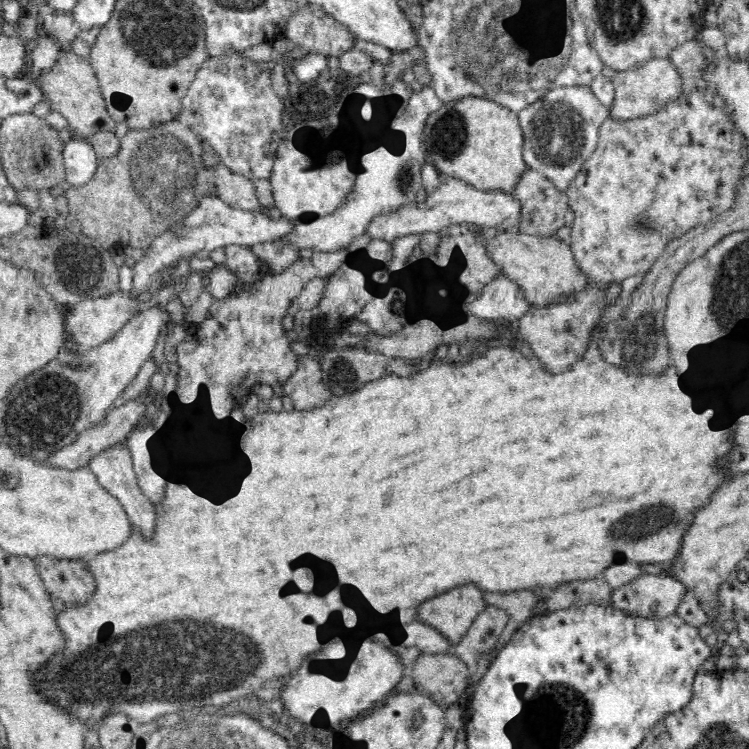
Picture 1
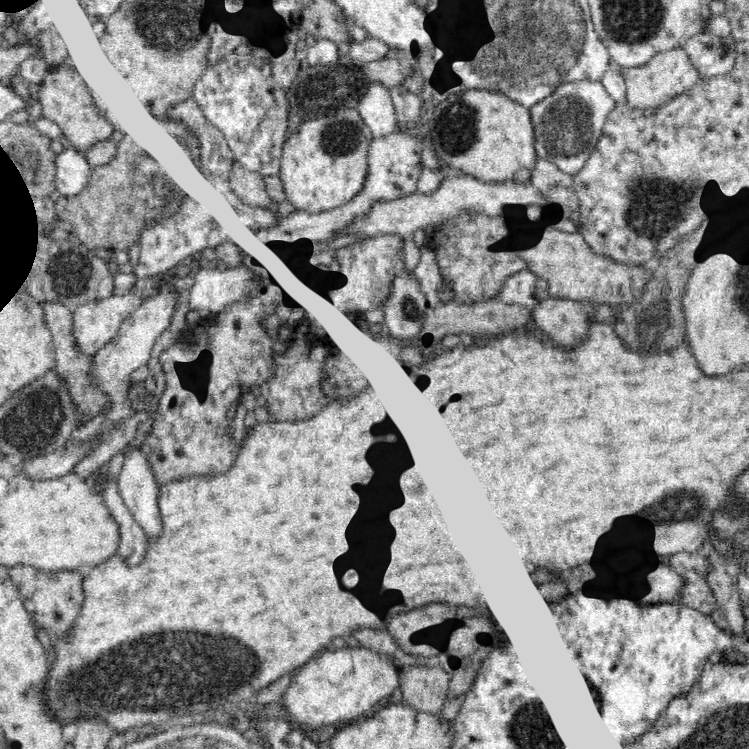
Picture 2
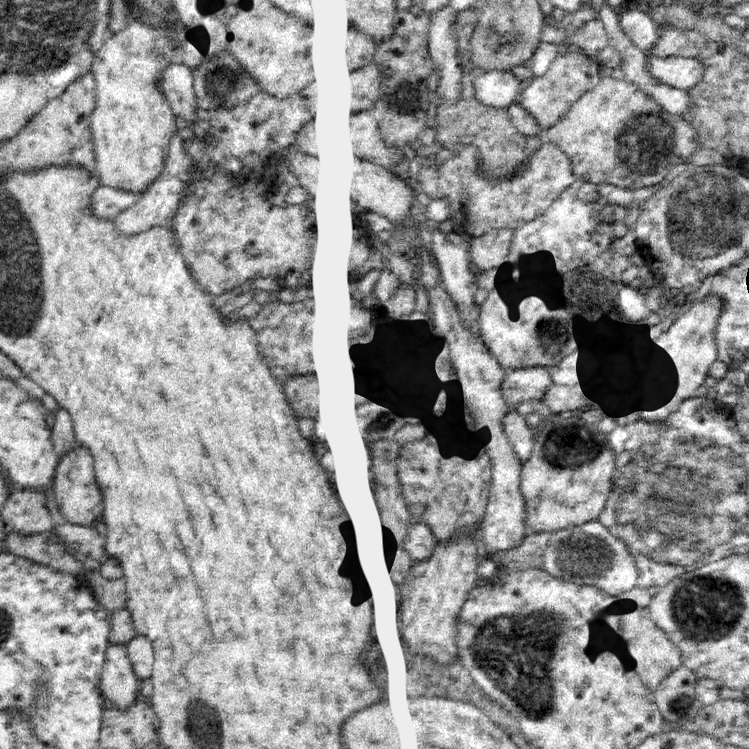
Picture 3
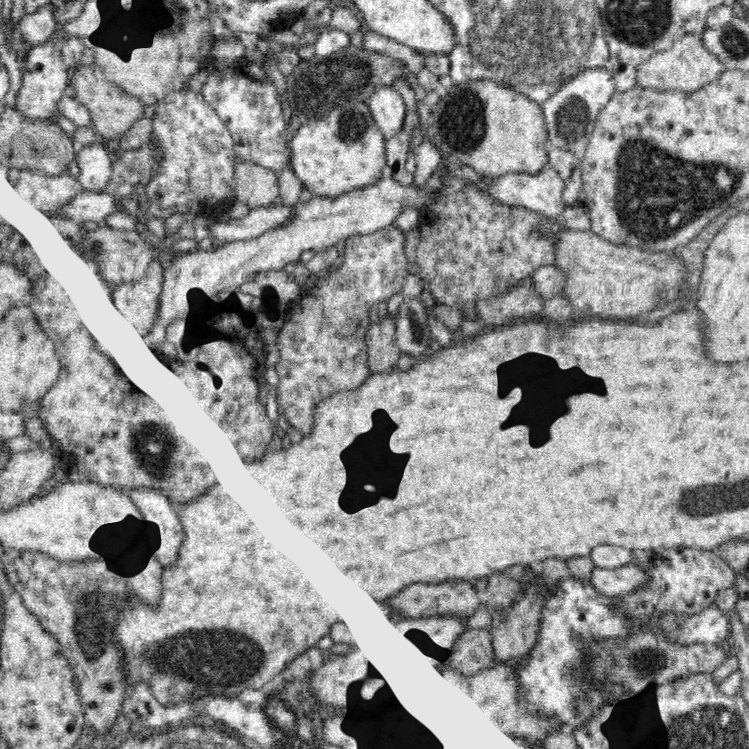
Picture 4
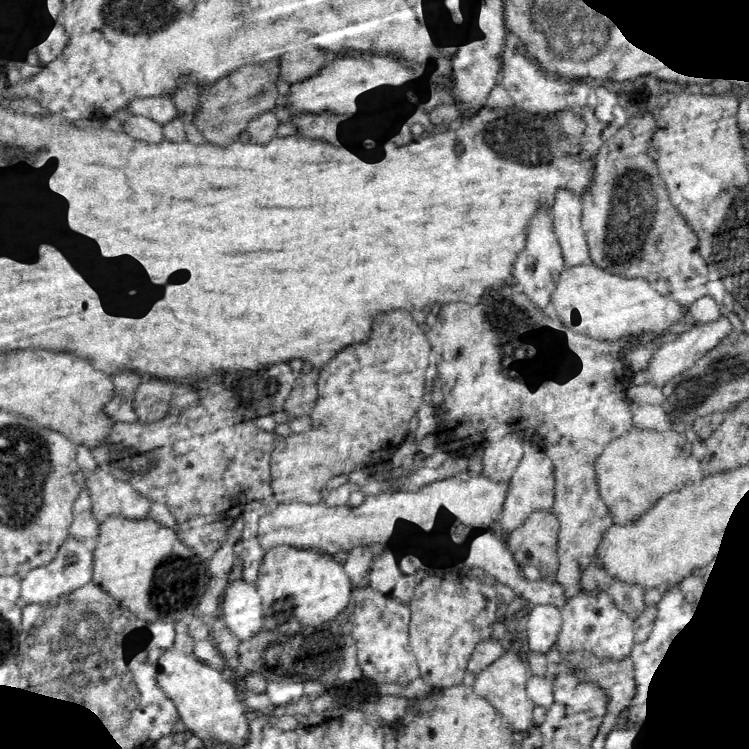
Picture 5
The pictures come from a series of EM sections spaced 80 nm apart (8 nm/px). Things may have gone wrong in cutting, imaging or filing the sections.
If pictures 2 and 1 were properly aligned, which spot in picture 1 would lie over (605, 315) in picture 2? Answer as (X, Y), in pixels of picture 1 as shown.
(593, 324)

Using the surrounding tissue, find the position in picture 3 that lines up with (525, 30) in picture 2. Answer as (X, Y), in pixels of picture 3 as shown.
(677, 503)

